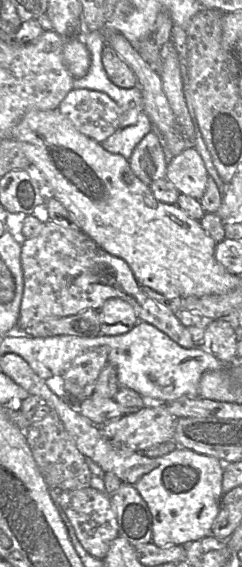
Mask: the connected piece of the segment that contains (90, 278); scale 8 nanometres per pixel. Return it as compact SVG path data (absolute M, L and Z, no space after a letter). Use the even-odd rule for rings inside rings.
M53 220L44 223L41 232L22 240L21 264L24 294L16 328L24 330L50 319L76 315L87 309L99 310L111 298L128 302L139 321L155 326L185 349L195 348L191 334L166 306L149 298L129 265L109 254L82 230L73 230Z

